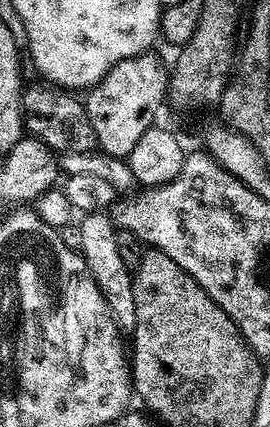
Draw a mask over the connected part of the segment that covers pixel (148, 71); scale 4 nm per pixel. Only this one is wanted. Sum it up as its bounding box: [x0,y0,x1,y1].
[86,50,169,158]

